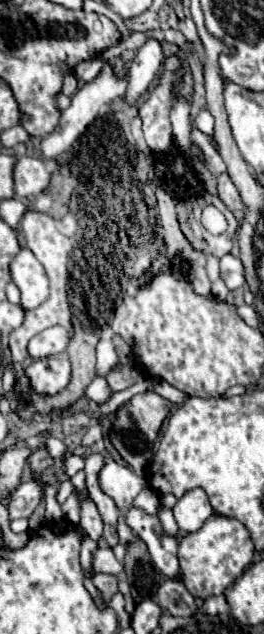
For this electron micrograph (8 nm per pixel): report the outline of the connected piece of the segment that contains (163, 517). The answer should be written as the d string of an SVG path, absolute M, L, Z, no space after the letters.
M167 509L159 511L159 521L161 521L161 527L163 527L163 533L165 533L165 535L169 535L169 537L177 537L179 529L177 529L177 523L175 523L171 511L167 511Z

